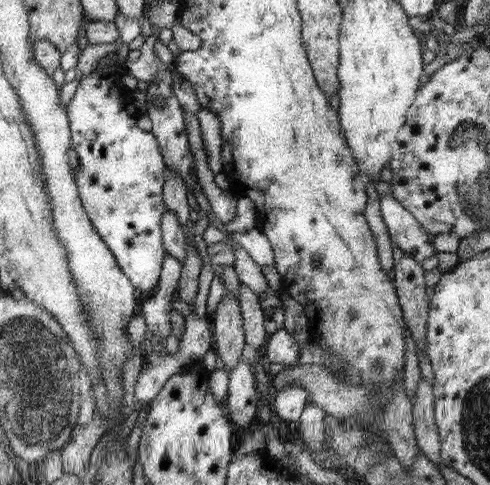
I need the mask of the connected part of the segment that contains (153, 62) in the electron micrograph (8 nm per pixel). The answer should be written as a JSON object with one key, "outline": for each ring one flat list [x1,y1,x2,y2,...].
{"outline":[[152,26,152,34,141,46,141,56,136,62,126,61,125,67,128,67,128,76,141,80,145,83,151,82,159,71,167,71,167,65,154,53,154,42,159,37,160,29]]}

